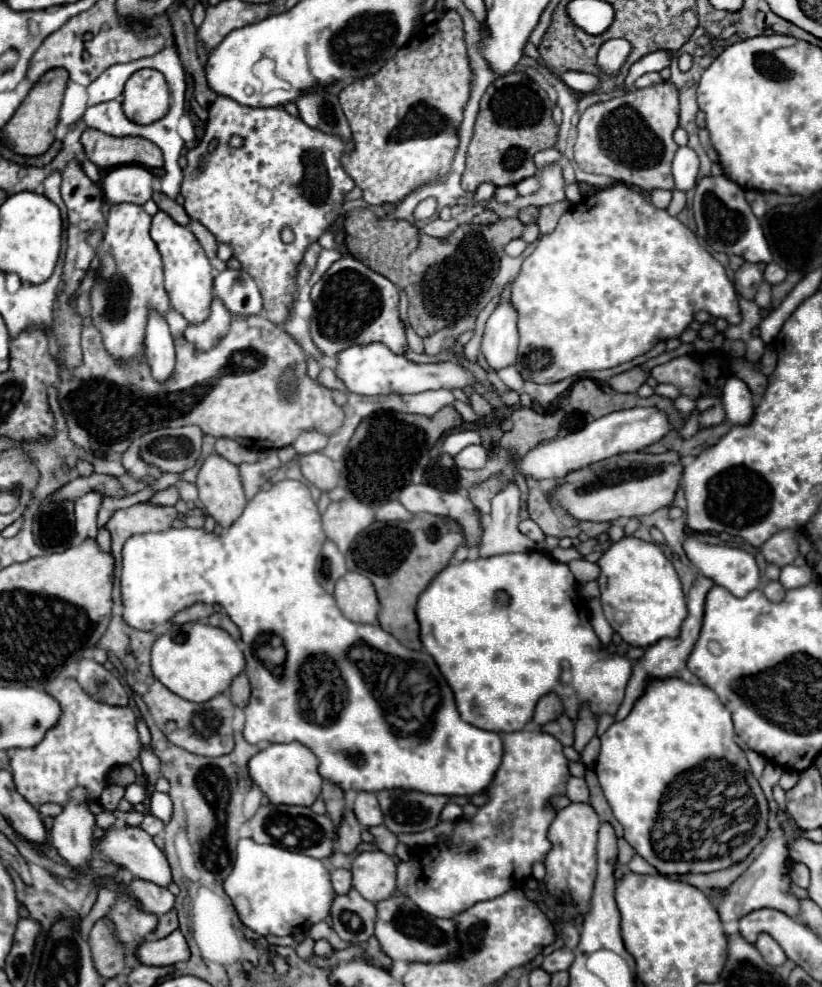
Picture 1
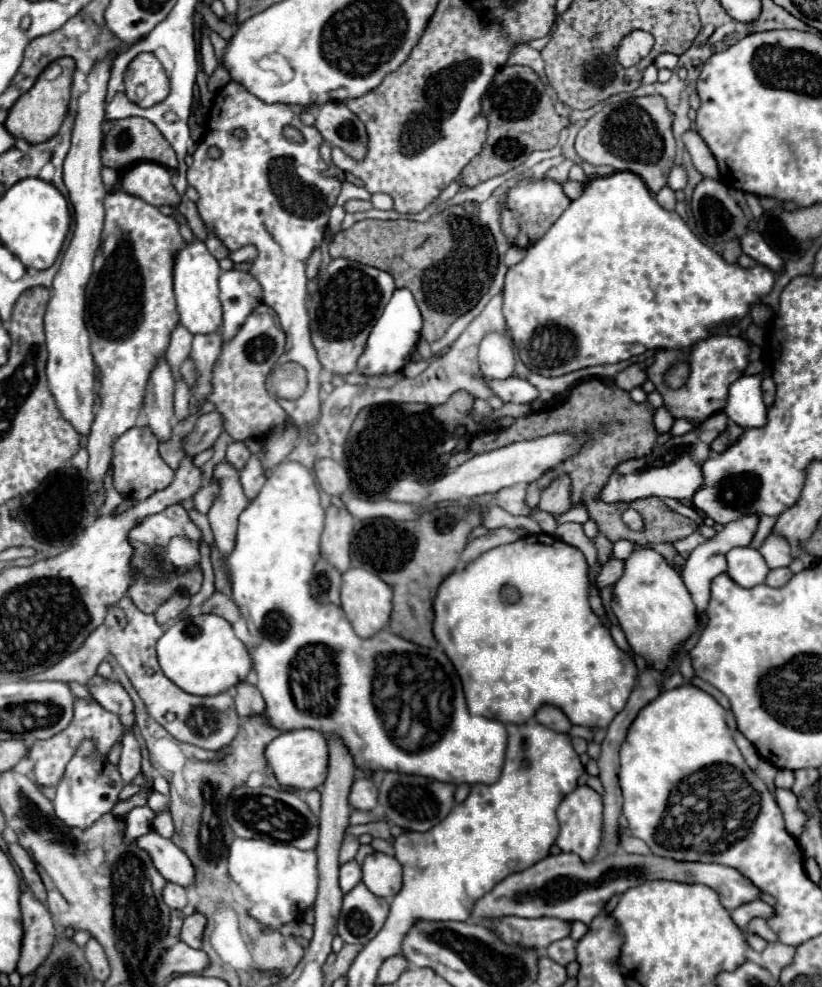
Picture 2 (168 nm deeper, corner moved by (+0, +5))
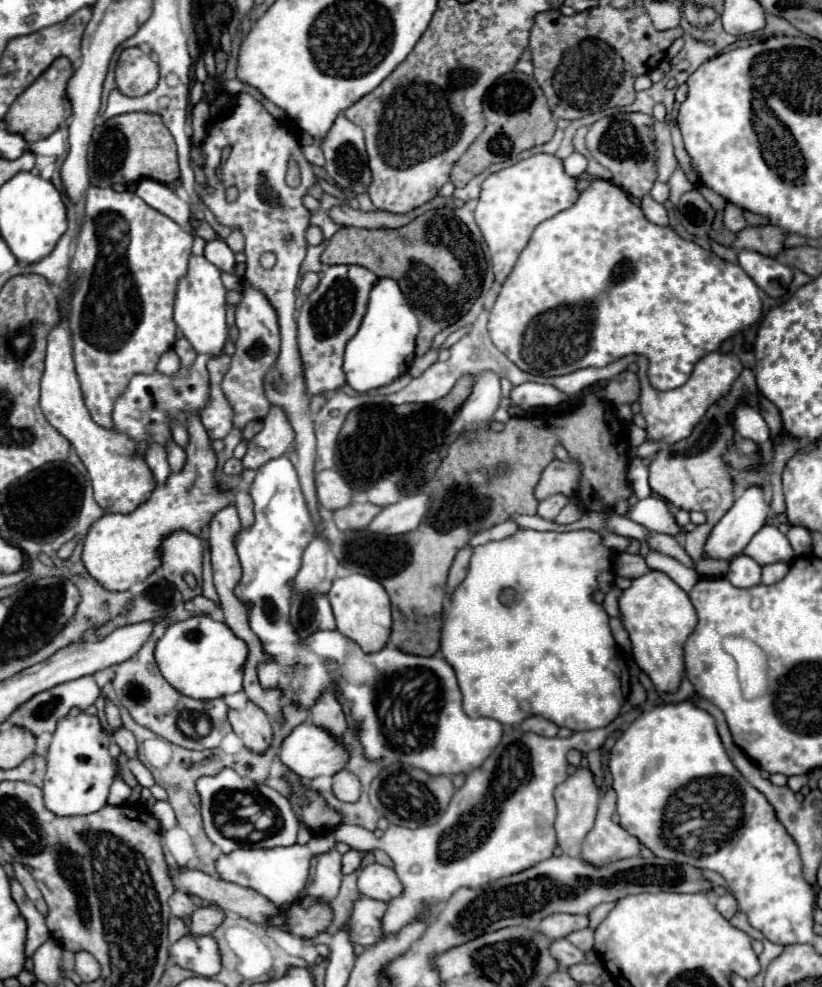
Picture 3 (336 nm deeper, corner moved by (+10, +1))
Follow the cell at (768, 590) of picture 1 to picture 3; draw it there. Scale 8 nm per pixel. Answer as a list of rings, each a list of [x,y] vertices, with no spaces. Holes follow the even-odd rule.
[[[773,563],[773,565],[765,565],[763,567],[763,579],[761,583],[763,585],[773,585],[777,581],[781,581],[789,571],[789,565],[787,563]]]

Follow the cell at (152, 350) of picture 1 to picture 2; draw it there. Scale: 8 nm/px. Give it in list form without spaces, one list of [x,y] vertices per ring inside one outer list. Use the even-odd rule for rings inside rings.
[[[161,359],[149,377],[147,395],[145,395],[145,403],[143,403],[147,423],[159,441],[169,441],[169,437],[171,437],[173,389],[175,389],[175,381],[173,381],[171,369],[169,369],[169,363],[165,359]]]

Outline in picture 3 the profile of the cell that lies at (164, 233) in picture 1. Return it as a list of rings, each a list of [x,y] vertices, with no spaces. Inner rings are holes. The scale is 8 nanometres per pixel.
[[[189,257],[189,269],[177,283],[175,293],[175,309],[173,321],[189,339],[197,353],[219,355],[225,339],[227,339],[227,323],[225,323],[225,287],[221,283],[219,269],[209,263],[205,257]]]

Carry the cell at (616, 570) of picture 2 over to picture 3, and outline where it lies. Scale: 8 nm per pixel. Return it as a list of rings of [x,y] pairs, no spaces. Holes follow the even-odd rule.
[[[619,553],[613,559],[613,575],[615,577],[625,577],[625,579],[633,579],[639,577],[643,573],[649,571],[645,559],[641,555],[629,555],[629,553]]]

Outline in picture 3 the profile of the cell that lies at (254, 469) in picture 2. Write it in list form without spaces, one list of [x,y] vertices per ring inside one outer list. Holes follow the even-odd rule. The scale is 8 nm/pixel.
[[[237,491],[235,493],[235,507],[239,511],[239,519],[243,527],[249,527],[253,523],[253,501],[247,491]]]

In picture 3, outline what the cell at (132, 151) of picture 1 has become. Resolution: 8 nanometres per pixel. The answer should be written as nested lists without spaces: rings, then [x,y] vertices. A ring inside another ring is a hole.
[[[129,113],[117,115],[95,127],[89,145],[89,177],[91,185],[111,187],[113,183],[137,183],[143,177],[157,179],[159,183],[173,183],[179,179],[177,149],[169,131],[157,115]]]

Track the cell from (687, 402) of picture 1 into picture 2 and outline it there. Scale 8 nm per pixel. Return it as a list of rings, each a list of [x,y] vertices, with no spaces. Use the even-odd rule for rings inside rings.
[[[659,407],[657,411],[655,411],[655,429],[659,431],[659,435],[661,433],[667,433],[669,429],[671,429],[671,425],[673,425],[673,417],[671,417],[671,413],[665,409],[665,407]]]

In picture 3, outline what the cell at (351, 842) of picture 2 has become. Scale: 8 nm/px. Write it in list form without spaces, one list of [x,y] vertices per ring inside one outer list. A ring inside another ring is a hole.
[[[331,849],[323,855],[319,855],[317,863],[315,863],[315,877],[311,879],[311,883],[307,885],[307,895],[311,897],[325,897],[325,899],[333,899],[339,891],[341,885],[341,853],[337,849]]]

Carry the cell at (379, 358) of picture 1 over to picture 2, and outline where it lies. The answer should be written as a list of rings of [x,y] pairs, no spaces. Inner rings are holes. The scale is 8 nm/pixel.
[[[509,377],[503,381],[487,381],[489,387],[495,391],[497,397],[501,397],[505,403],[531,403],[539,397],[537,387],[533,387],[529,381],[519,379],[519,377]]]

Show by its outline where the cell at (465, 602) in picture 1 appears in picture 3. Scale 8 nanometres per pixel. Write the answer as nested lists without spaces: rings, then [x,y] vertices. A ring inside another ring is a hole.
[[[519,529],[513,537],[507,537],[503,541],[489,541],[485,545],[475,547],[473,553],[473,569],[469,565],[469,573],[463,579],[463,583],[449,595],[449,605],[443,609],[443,627],[441,627],[441,653],[445,661],[455,669],[459,689],[463,695],[463,711],[469,717],[489,717],[495,719],[503,725],[517,725],[525,721],[529,715],[543,715],[545,719],[557,723],[559,727],[567,727],[571,731],[585,731],[585,729],[597,729],[597,727],[607,727],[619,711],[625,701],[625,695],[629,695],[629,677],[627,677],[627,667],[617,655],[617,643],[611,635],[609,629],[609,615],[605,613],[603,605],[595,603],[591,595],[597,591],[597,575],[603,569],[611,567],[611,549],[601,545],[601,537],[595,531],[581,529],[581,531],[567,531],[567,533],[557,533],[557,531],[527,531]]]

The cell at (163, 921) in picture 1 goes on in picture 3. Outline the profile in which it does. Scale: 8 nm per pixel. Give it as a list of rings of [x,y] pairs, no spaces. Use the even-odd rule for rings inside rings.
[[[171,917],[171,919],[169,919],[169,941],[175,943],[175,941],[181,939],[183,935],[187,935],[187,925],[183,923],[183,919]]]

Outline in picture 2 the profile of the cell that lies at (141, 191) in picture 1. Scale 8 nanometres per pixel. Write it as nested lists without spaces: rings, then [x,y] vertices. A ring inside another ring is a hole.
[[[141,161],[133,165],[133,169],[125,171],[121,177],[121,189],[155,207],[177,207],[181,203],[181,195],[175,191],[169,171],[163,165],[149,161]]]

